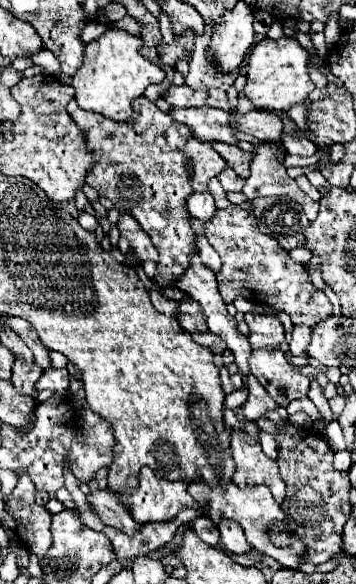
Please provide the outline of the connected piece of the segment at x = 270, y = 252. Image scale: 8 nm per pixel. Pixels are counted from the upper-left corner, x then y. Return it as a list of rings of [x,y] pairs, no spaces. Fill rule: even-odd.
[[[238,205],[216,211],[214,219],[204,225],[210,245],[218,251],[222,259],[222,271],[218,275],[220,295],[226,305],[234,299],[244,297],[252,303],[270,305],[288,313],[294,325],[316,327],[322,319],[332,315],[332,303],[324,291],[312,285],[312,279],[302,263],[292,261],[290,253],[280,249],[278,241],[270,235],[264,235],[258,229],[258,219],[252,211],[246,211]]]

